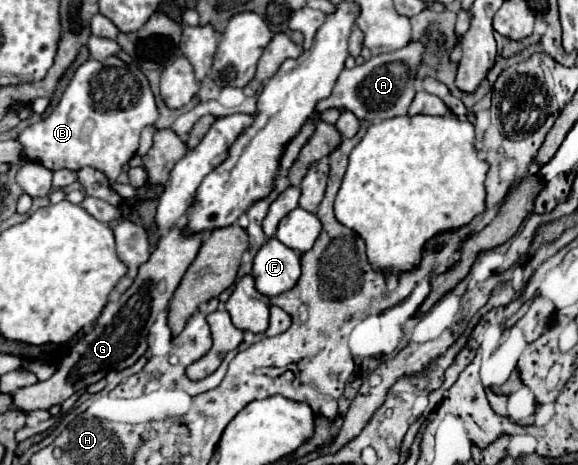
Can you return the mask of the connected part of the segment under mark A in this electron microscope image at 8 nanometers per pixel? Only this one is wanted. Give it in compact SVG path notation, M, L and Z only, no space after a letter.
M410 42L402 50L372 56L364 64L360 64L360 66L356 64L350 70L344 68L336 80L332 94L326 100L320 100L316 104L312 118L320 118L320 114L328 108L344 108L344 110L354 112L360 120L370 120L370 122L406 114L408 106L416 94L414 78L416 78L420 62L422 62L422 46L418 42Z

